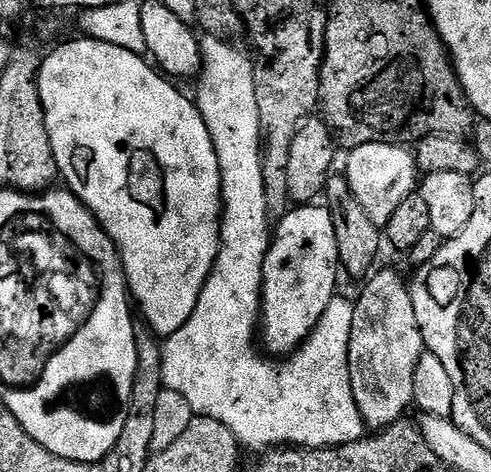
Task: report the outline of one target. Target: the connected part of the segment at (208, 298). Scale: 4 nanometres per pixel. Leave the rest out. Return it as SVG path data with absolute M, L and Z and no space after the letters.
M205 37L202 42L203 78L204 87L200 90L198 105L212 134L220 157L220 170L224 176L220 254L216 257L212 275L204 285L204 291L190 320L186 320L186 324L182 324L178 332L167 335L163 343L165 387L186 396L192 402L192 409L197 415L213 418L229 426L244 448L327 448L356 442L365 437L366 423L362 402L358 397L358 386L354 381L352 333L356 330L358 306L353 299L351 302L343 296L333 298L326 308L324 318L312 330L311 337L283 360L263 358L256 351L258 323L262 318L264 261L274 234L270 226L268 230L270 211L264 183L262 123L256 95L254 62L242 51L235 50L230 43Z

